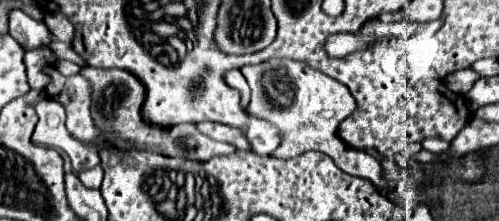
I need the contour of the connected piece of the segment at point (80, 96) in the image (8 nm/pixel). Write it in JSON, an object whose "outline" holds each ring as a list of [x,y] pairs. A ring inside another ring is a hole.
{"outline":[[[56,68],[46,70],[52,76],[52,82],[46,88],[48,98],[60,102],[66,108],[66,128],[68,132],[80,140],[86,136],[86,142],[96,140],[98,132],[90,118],[90,88],[82,76],[64,78]]]}

